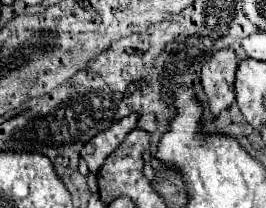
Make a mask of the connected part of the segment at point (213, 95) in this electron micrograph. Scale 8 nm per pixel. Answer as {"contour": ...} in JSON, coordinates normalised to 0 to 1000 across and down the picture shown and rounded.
{"contour":[[[835,236],[759,313],[752,399],[782,466],[782,524],[797,563],[820,563],[842,524],[857,524],[887,486],[880,438],[887,332],[895,303],[872,236]]]}

